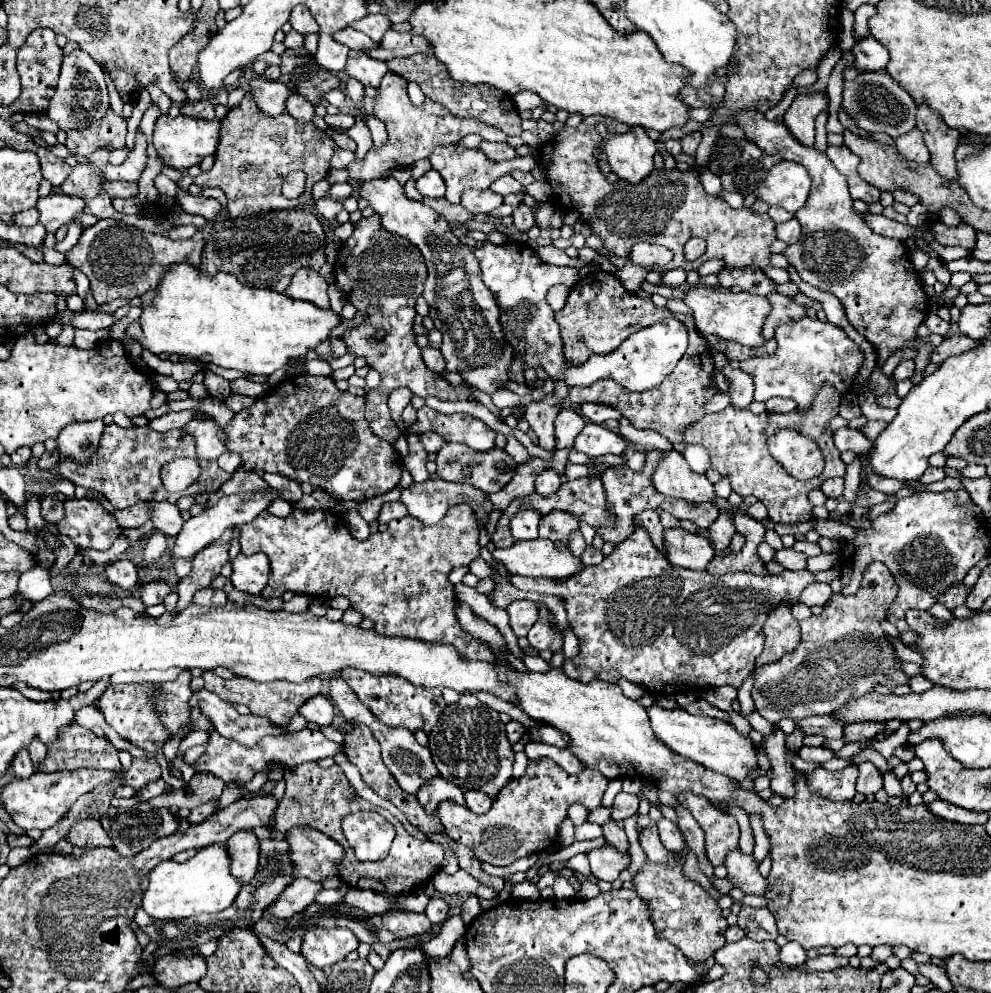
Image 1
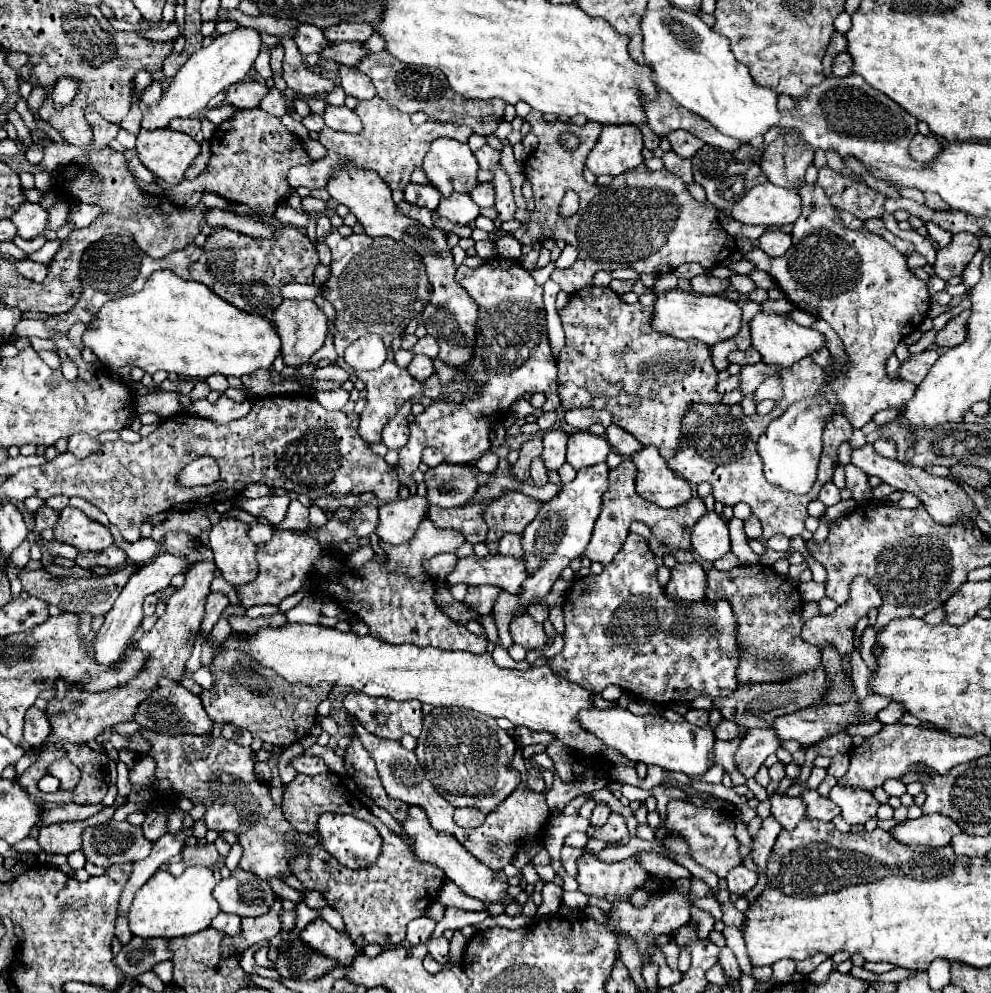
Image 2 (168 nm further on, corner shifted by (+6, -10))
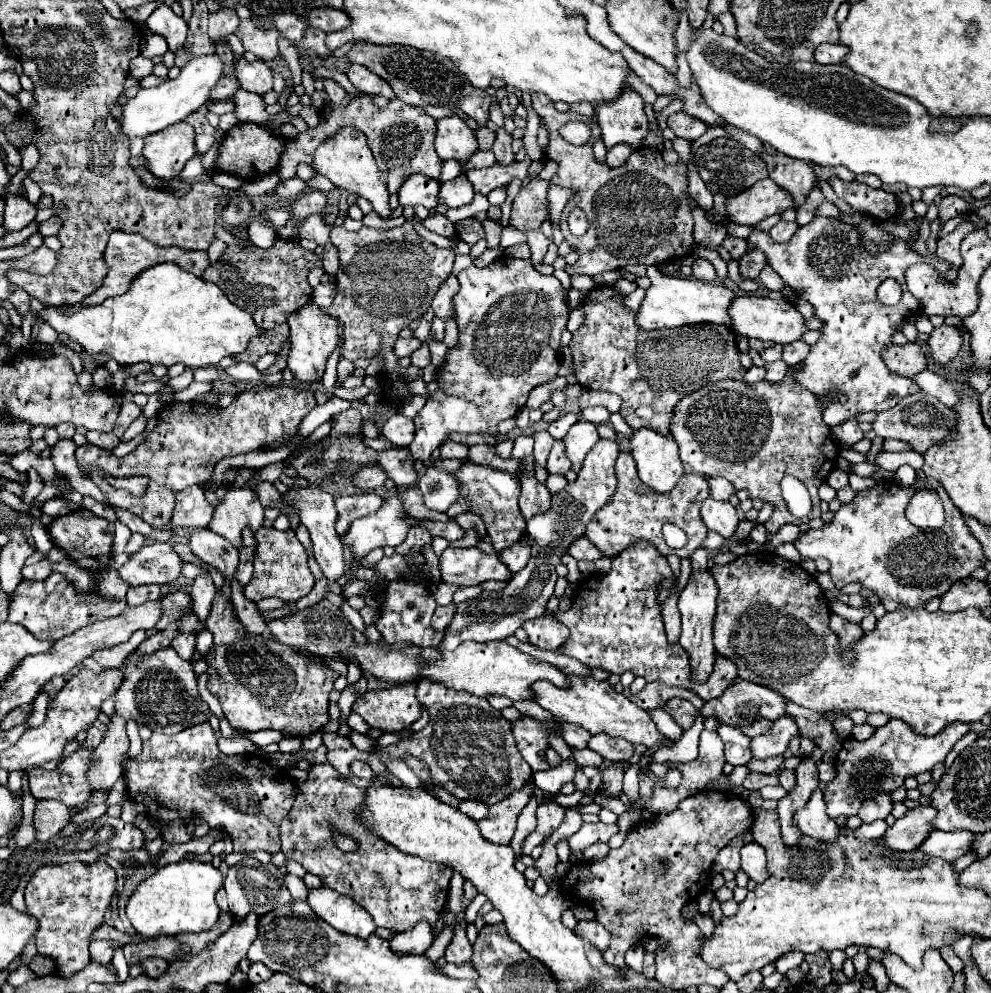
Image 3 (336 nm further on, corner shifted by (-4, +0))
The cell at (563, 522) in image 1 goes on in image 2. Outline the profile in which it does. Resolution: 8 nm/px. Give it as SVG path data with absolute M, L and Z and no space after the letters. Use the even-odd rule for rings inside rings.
M598 463L594 467L586 467L578 471L578 477L572 483L566 483L558 497L552 501L546 501L542 505L542 511L538 511L534 523L526 527L522 533L524 541L524 559L526 569L530 571L530 579L526 579L526 591L522 591L522 599L528 599L532 603L532 597L544 597L554 581L560 577L560 571L570 565L572 559L580 557L586 543L590 541L594 521L600 513L602 505L602 493L608 487L608 465Z

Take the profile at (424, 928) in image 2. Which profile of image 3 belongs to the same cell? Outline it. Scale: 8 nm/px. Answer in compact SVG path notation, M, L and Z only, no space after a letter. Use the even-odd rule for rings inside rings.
M420 921L420 925L416 925L414 929L398 933L390 937L388 941L392 951L398 955L420 955L432 945L434 937L432 937L430 925L426 921Z

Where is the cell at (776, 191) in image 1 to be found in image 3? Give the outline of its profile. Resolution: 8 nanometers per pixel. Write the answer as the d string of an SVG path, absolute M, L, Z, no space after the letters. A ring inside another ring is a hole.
M762 179L750 189L726 199L726 213L736 225L758 225L762 219L786 209L792 209L792 201L772 179Z

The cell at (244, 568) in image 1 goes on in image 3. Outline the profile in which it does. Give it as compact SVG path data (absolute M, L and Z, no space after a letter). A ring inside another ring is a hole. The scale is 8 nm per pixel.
M278 461L278 463L266 465L266 467L262 467L262 469L258 471L256 477L248 479L244 487L228 487L226 493L224 493L224 497L222 497L222 501L220 501L220 505L216 507L214 517L212 517L212 521L210 521L208 527L210 527L214 533L218 533L218 535L226 537L228 541L232 541L232 545L236 545L236 549L240 549L240 545L242 545L242 529L244 529L244 527L250 527L252 533L256 533L256 529L260 529L260 527L262 527L262 521L264 521L264 509L262 509L262 505L260 505L260 501L258 501L256 485L260 485L260 483L264 483L264 481L276 481L276 479L284 473L286 467L288 467L286 461Z

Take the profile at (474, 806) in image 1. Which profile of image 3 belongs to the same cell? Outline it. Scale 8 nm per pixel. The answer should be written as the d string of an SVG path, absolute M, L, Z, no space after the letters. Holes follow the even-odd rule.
M460 801L458 809L468 817L472 817L474 821L488 817L488 805L480 805L480 801Z

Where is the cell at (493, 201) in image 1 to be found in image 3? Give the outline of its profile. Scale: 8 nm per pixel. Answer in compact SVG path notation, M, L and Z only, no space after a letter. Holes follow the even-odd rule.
M458 175L456 179L444 181L440 183L440 191L438 191L438 203L446 205L446 207L462 207L468 205L474 197L474 189L472 185L468 185L466 175Z

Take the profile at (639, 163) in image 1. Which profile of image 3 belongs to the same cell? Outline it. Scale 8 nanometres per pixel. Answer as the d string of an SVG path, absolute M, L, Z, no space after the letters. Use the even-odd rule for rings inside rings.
M624 85L616 101L596 105L596 117L608 149L618 143L628 143L632 149L642 147L642 139L648 133L648 117L642 97L630 85Z

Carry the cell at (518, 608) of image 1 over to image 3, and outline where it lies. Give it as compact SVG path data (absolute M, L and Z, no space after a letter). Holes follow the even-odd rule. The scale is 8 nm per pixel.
M544 615L544 617L538 617L536 621L528 621L528 625L522 625L522 627L526 629L530 643L540 649L556 651L568 639L568 627L556 621L552 615Z

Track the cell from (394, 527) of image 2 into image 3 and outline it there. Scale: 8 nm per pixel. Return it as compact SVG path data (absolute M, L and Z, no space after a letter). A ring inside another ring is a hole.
M388 497L376 513L356 519L346 531L346 535L340 537L340 541L352 551L356 561L362 561L372 549L386 545L396 547L406 539L410 527L404 517L406 513L398 497Z

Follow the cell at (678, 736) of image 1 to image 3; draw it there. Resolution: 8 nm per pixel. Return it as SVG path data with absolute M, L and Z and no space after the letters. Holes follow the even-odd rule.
M568 675L568 687L556 687L550 681L536 681L530 685L534 693L534 701L552 713L552 717L560 723L576 723L590 731L592 735L606 733L610 737L622 737L630 743L642 743L646 747L654 747L662 741L656 725L650 721L648 713L628 701L622 693L618 693L610 681L594 681L592 677Z

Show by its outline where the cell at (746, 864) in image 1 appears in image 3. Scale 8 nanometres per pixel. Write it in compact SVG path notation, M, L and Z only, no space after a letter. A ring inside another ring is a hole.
M748 843L740 851L742 855L742 869L748 873L748 877L756 883L762 883L770 877L770 871L766 867L766 851L758 843Z

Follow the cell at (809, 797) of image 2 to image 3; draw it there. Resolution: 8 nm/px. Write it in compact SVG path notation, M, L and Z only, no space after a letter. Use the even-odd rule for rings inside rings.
M890 719L886 725L878 727L868 741L856 741L854 737L844 739L842 749L836 755L836 777L828 783L824 791L826 813L832 819L840 815L844 817L856 815L860 805L866 799L870 799L874 789L880 789L880 793L892 793L894 789L904 785L906 777L918 775L922 771L932 771L934 765L942 763L950 753L950 749L954 747L954 743L960 737L964 737L968 731L970 731L968 725L952 723L952 725L946 725L940 733L926 737L926 735L916 735L902 721Z

